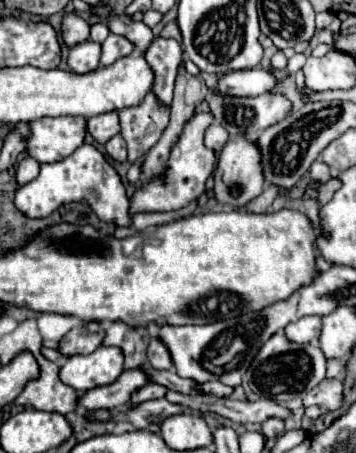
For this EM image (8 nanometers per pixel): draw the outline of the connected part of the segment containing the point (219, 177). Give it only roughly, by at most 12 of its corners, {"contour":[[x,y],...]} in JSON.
{"contour":[[245,136],[223,146],[215,198],[239,208],[263,192],[261,148]]}

